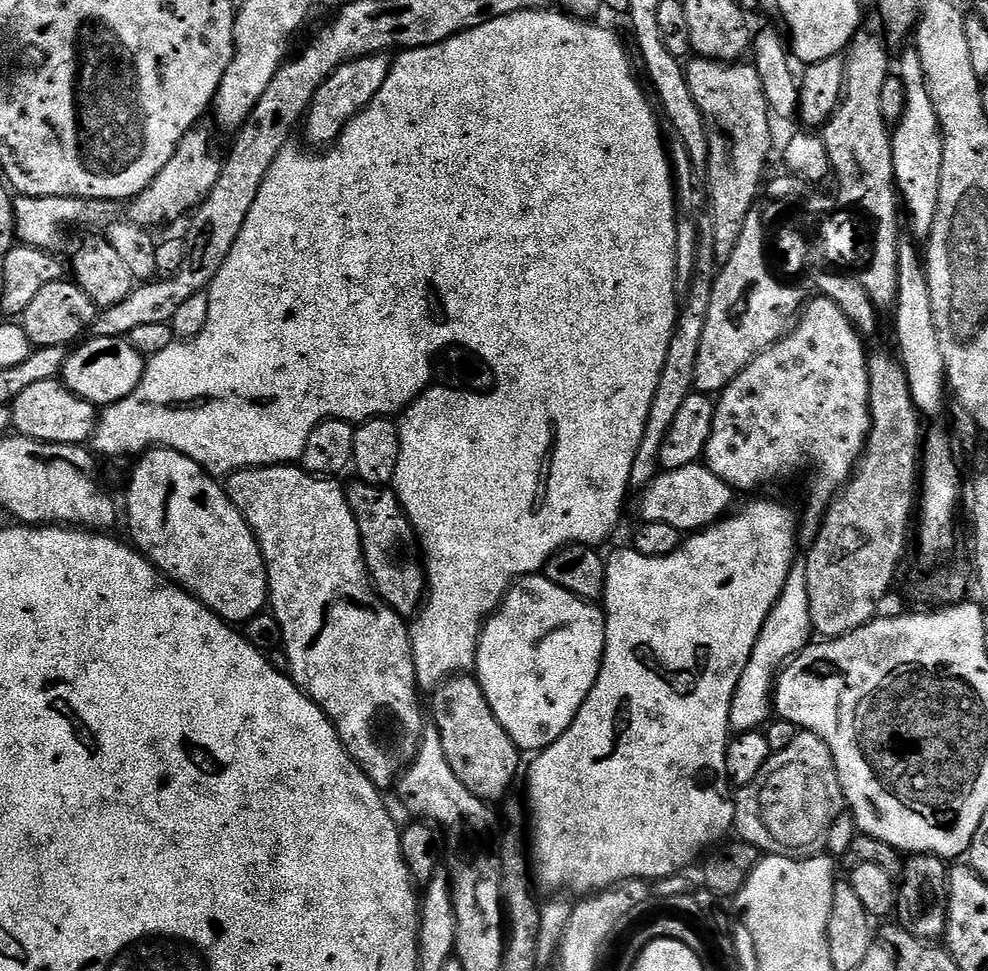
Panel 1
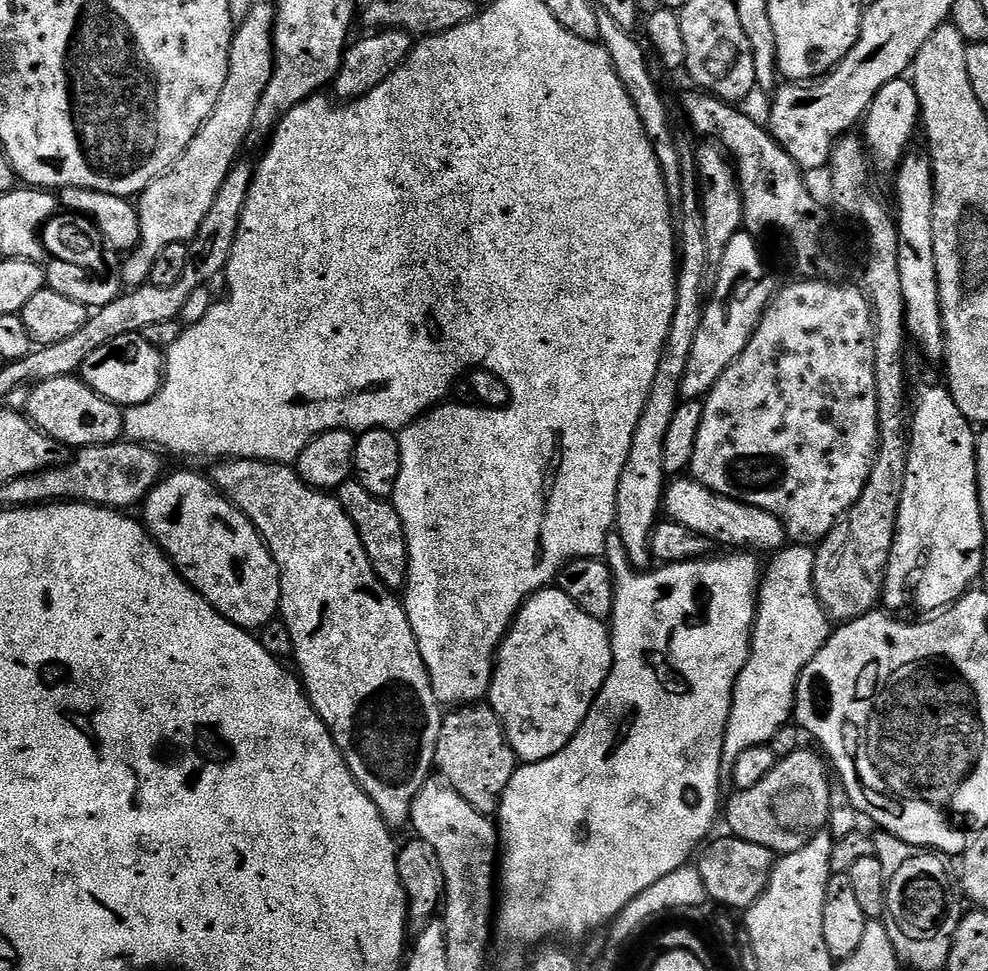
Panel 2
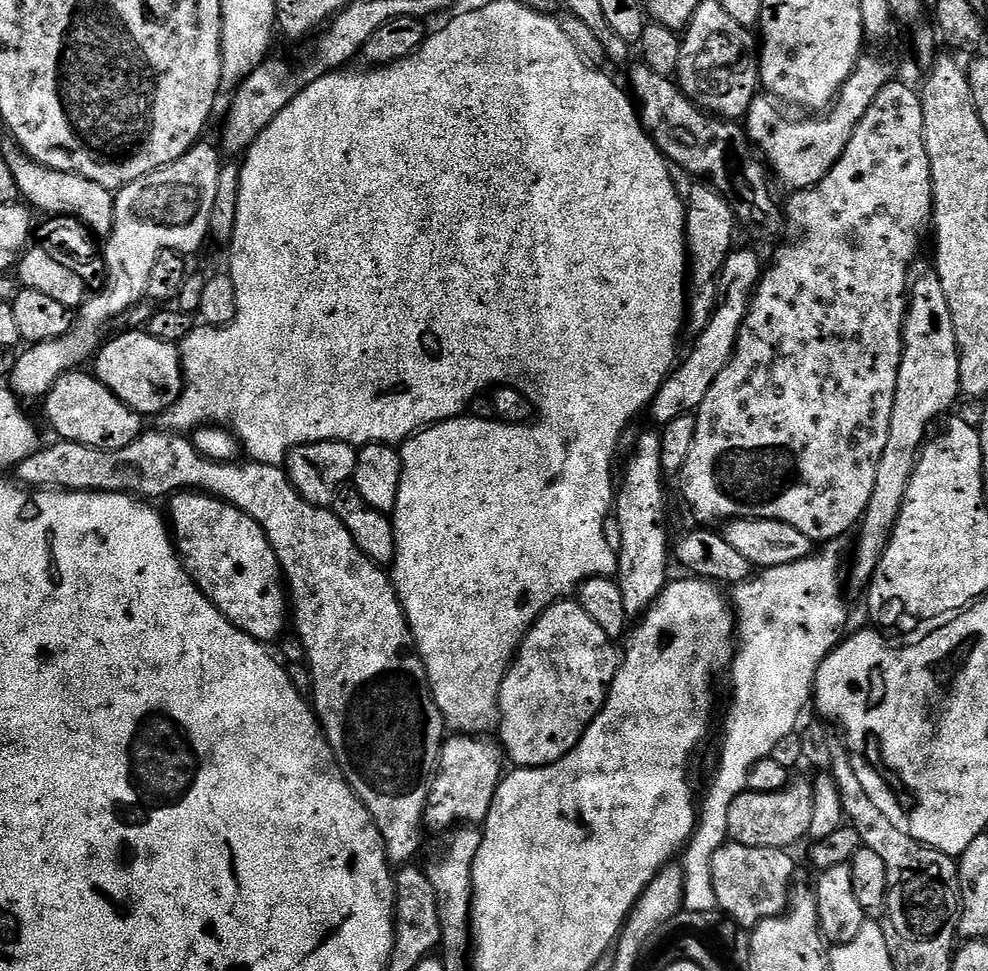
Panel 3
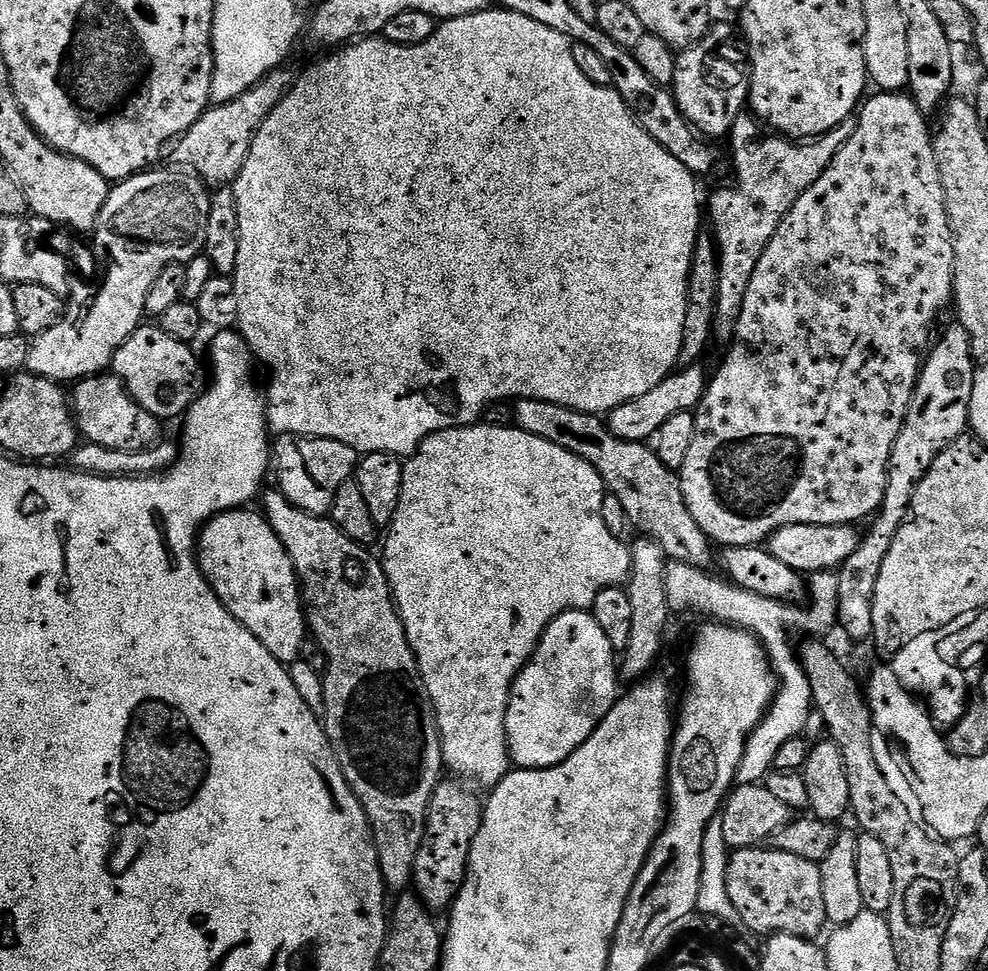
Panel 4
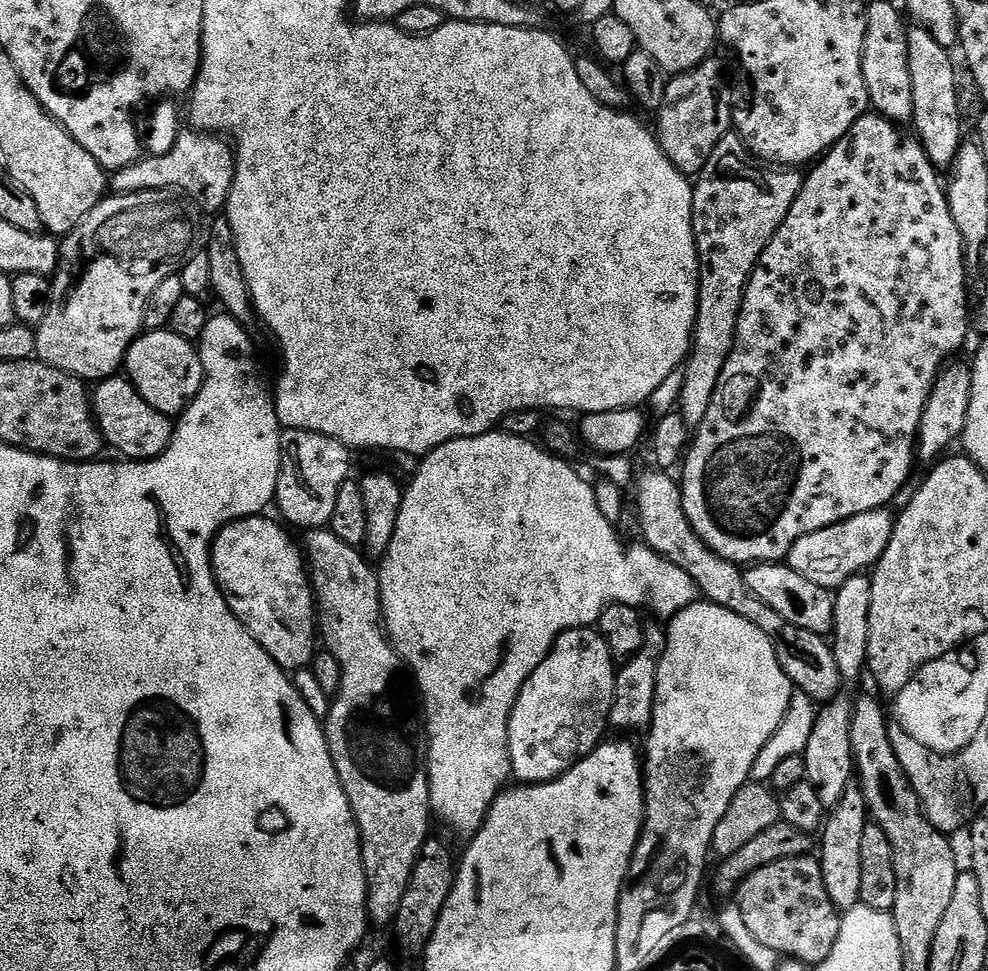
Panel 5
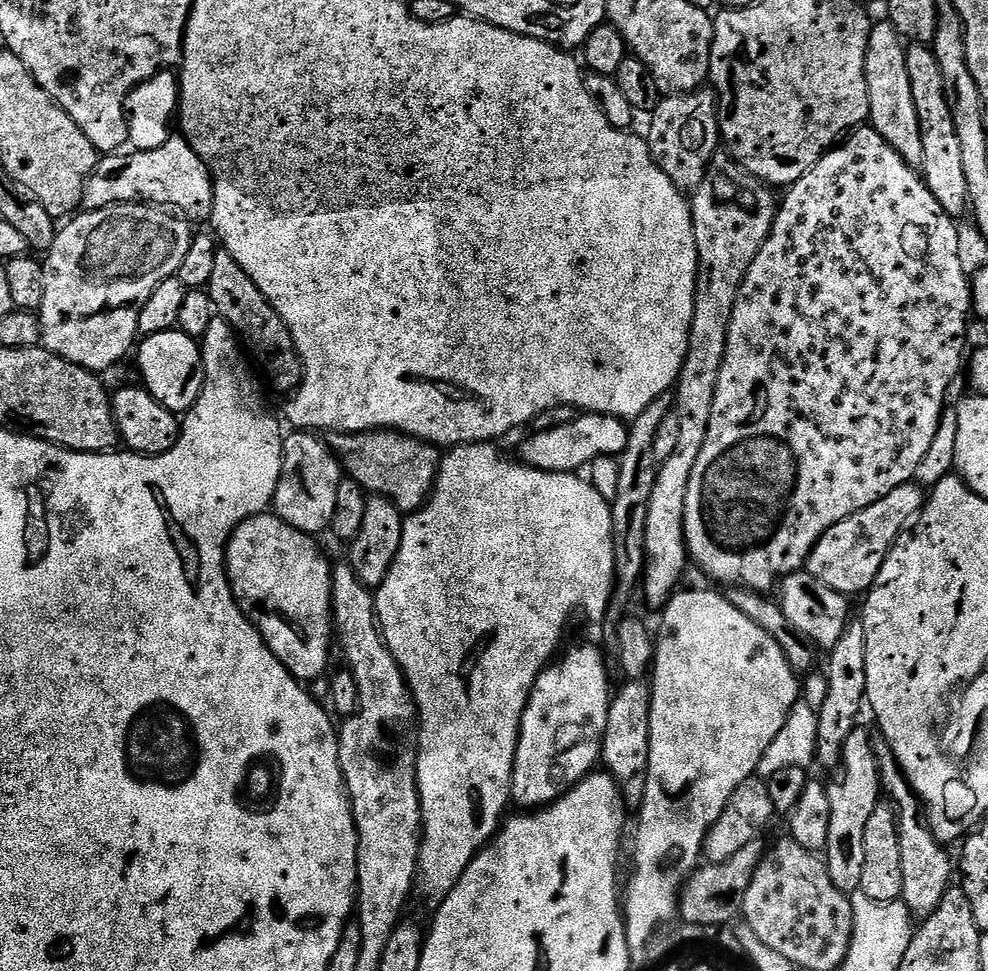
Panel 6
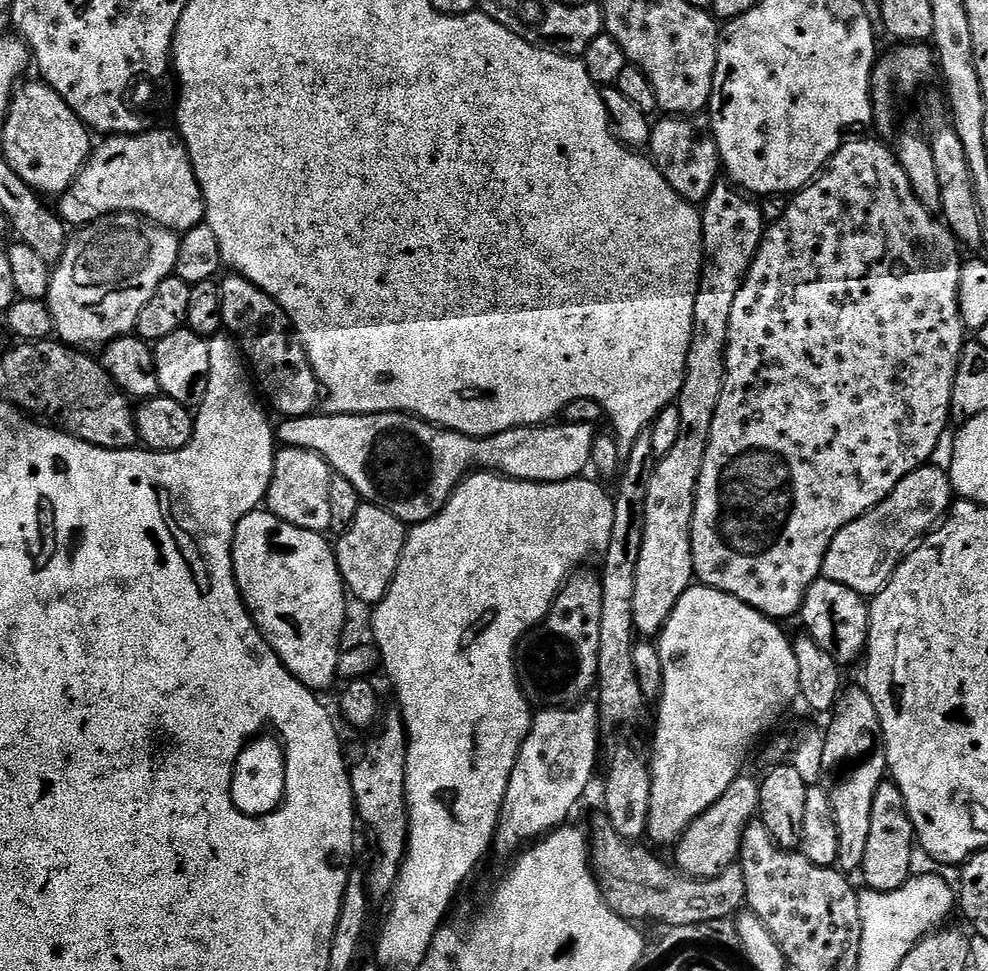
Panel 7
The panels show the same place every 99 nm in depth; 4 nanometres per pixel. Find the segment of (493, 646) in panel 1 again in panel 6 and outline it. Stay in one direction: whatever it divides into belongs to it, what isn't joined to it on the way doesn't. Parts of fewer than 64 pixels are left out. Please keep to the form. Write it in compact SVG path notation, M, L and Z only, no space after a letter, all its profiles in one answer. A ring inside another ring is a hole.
M580 644L562 656L540 673L520 719L510 797L520 810L547 808L589 775L600 760L600 741L606 734L606 714L613 697L610 688L608 692L604 656L592 644Z

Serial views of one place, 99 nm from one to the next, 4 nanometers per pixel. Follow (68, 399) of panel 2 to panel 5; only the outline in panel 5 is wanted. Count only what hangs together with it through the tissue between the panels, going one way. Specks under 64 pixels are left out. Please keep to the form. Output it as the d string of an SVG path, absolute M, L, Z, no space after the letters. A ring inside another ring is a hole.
M127 375L107 376L91 389L90 395L92 414L104 436L105 445L121 452L124 455L121 457L129 461L153 460L170 446L174 431L173 417L162 414L162 410L154 410L154 406L150 406L150 402L146 402L146 398L138 394Z

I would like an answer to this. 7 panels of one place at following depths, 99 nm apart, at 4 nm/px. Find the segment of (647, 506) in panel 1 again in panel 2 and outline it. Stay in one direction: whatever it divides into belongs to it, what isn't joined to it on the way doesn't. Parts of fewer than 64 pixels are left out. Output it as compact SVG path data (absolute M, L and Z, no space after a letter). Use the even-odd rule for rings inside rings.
M691 478L673 479L665 487L663 511L667 519L687 526L690 530L698 530L698 534L710 538L717 545L729 544L732 547L729 549L732 550L775 554L789 543L788 531L784 529L784 523L774 514L766 510L758 510L758 506L750 506L725 496L719 496L714 490L702 486Z

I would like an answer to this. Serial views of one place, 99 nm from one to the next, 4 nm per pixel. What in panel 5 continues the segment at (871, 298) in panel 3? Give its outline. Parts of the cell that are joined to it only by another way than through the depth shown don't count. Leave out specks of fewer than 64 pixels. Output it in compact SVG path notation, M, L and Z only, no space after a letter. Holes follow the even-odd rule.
M875 114L860 116L858 122L854 122L854 126L850 126L847 134L820 157L818 163L811 169L813 172L809 171L805 175L802 190L798 194L798 198L794 198L794 206L790 206L790 214L786 214L782 226L778 226L774 238L770 238L766 250L762 250L760 261L756 264L752 277L748 280L748 285L744 291L744 301L740 307L740 317L736 323L736 341L732 347L732 353L718 378L714 398L710 398L710 406L706 410L706 418L702 418L699 428L695 429L687 453L682 461L682 469L684 468L684 480L682 479L684 509L686 510L686 518L690 518L690 526L694 526L694 530L700 535L702 542L706 542L706 546L710 546L710 550L714 550L714 554L718 554L735 564L751 566L753 564L770 564L783 561L787 557L788 551L792 549L792 544L798 538L802 538L806 534L814 534L814 530L822 530L826 526L837 524L846 518L854 518L854 514L866 514L875 508L888 508L891 505L891 500L903 490L904 483L907 482L908 475L912 472L916 431L920 425L922 410L926 406L930 390L940 373L940 369L949 363L955 357L952 355L967 342L968 332L970 336L968 280L964 277L964 252L966 253L964 239L958 230L958 226L954 226L954 218L950 214L945 185L942 183L941 177L940 180L936 177L939 176L938 170L926 158L924 147L919 140L911 135L908 135L909 137L903 136L900 132L903 131L884 116Z

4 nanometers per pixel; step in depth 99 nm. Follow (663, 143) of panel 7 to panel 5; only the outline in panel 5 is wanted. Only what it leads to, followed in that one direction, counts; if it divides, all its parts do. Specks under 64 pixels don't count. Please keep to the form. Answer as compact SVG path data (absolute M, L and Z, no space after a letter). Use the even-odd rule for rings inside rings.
M716 58L706 59L697 68L669 79L662 106L655 113L654 135L668 161L681 174L689 178L699 176L714 154L714 146L729 135L733 107L733 89L728 89L728 76Z

